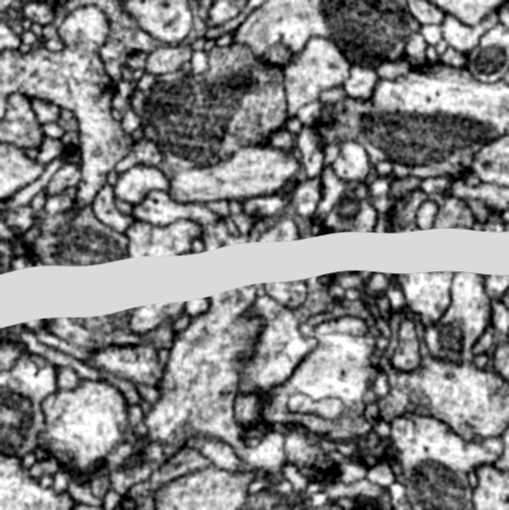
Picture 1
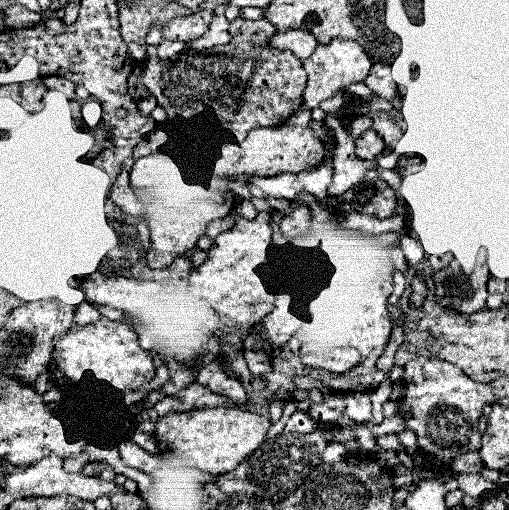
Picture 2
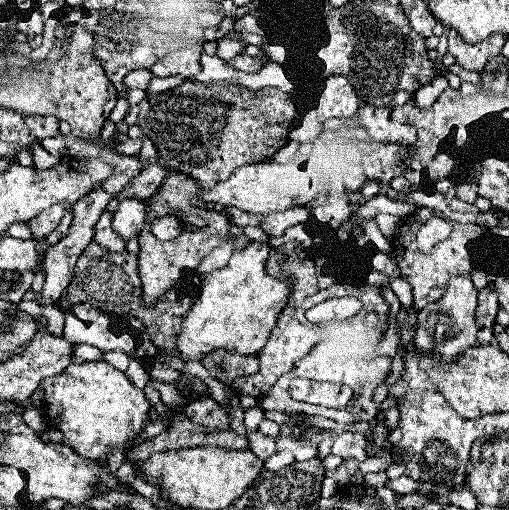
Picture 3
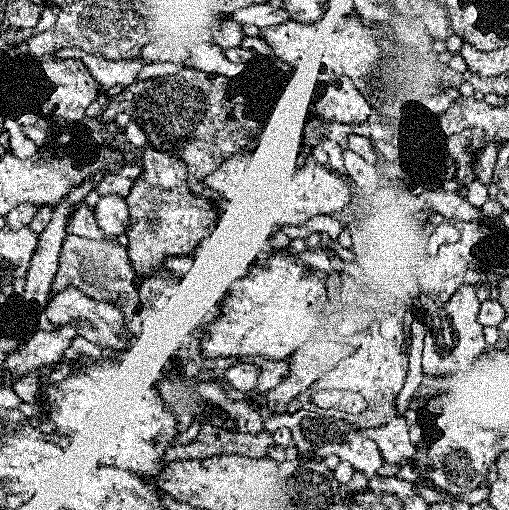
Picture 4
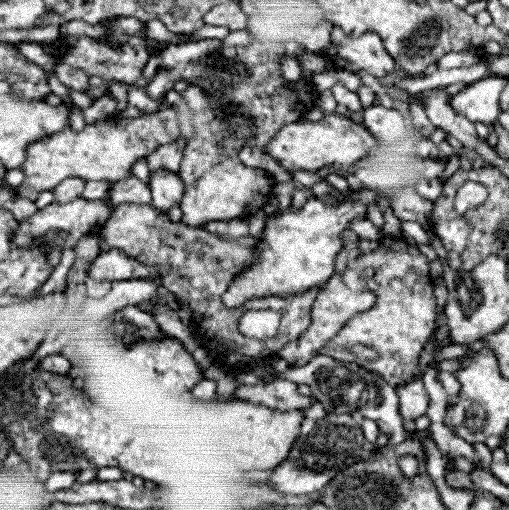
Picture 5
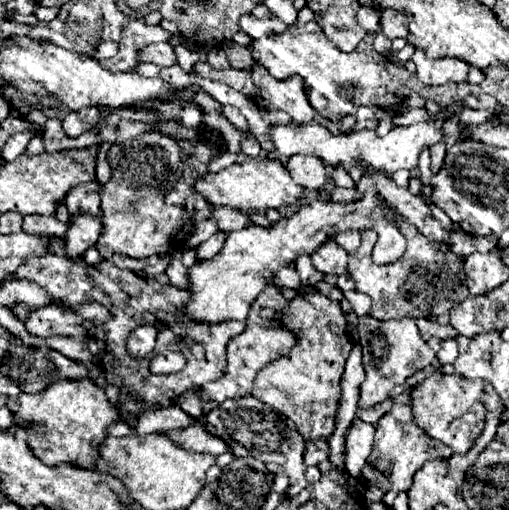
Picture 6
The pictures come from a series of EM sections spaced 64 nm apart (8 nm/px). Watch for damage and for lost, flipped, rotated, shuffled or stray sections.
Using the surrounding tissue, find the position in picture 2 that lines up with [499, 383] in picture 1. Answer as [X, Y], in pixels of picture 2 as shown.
[508, 325]

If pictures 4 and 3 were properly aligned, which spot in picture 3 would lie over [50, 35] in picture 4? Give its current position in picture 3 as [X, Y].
[66, 44]

